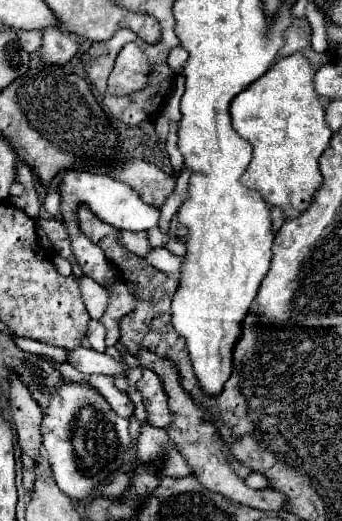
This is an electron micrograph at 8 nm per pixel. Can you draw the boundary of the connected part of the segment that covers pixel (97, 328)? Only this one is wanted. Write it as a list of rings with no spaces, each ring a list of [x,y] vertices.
[[[91,320],[91,322],[89,322],[89,330],[87,330],[87,338],[91,344],[91,347],[97,352],[105,352],[107,348],[105,336],[105,326],[103,326],[99,320]]]

